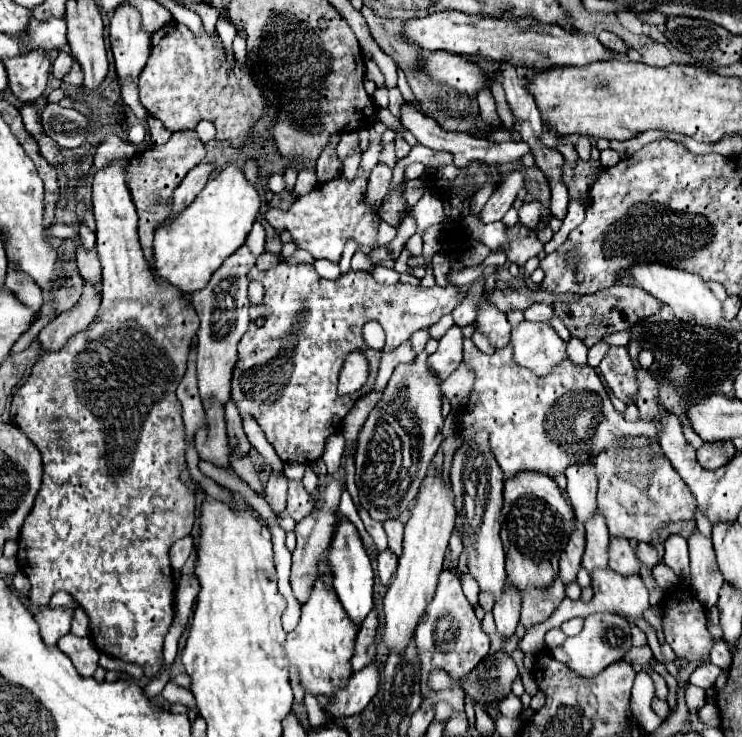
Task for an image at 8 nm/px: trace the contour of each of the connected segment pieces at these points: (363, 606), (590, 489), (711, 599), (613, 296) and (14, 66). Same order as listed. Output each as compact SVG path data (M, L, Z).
M347 518L339 524L339 528L335 532L327 560L331 564L331 570L335 572L333 588L341 600L343 610L347 612L349 620L355 626L361 626L361 622L373 608L373 568L371 568L371 562L369 562L369 556L367 556L363 544L361 544L361 538L357 534L357 528Z
M591 462L587 464L573 464L565 472L567 476L567 498L575 510L577 522L585 524L597 514L597 480L595 480L595 470Z
M697 530L689 536L689 556L691 556L691 580L693 594L705 606L711 608L719 600L719 590L723 586L723 576L715 564L715 552L709 538L701 536Z
M615 284L615 286L605 288L605 290L599 290L595 294L583 296L581 300L571 302L571 304L557 302L553 310L563 320L563 324L567 326L567 330L571 334L577 336L579 340L583 340L583 344L587 344L587 348L591 348L605 334L627 330L629 318L645 318L645 316L657 314L661 310L661 302L655 300L651 294L643 292L643 288L639 288L639 286Z
M29 52L27 56L13 56L11 60L3 60L3 64L9 74L9 88L21 102L37 100L43 94L49 78L49 68L51 68L51 62L45 52Z

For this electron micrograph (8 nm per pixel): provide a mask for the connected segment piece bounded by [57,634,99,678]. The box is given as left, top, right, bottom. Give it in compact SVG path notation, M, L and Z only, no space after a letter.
M67 634L65 638L59 640L57 646L63 654L67 654L71 658L71 662L75 664L79 676L85 676L85 678L93 676L93 672L97 668L99 652L91 644L91 638L77 638L73 634Z

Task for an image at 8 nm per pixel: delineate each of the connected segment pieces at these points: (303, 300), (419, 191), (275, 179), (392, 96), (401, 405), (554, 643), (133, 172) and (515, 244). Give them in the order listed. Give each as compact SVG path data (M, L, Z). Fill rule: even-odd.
M279 262L275 268L259 272L253 268L249 272L249 280L259 278L259 282L265 286L265 302L259 306L259 314L267 318L265 326L257 326L255 320L251 320L249 330L243 334L239 342L239 360L233 370L233 380L231 380L231 400L235 402L237 410L241 416L253 416L259 424L259 428L265 432L269 444L275 448L277 456L283 462L299 462L299 464L311 464L323 454L325 440L331 434L337 434L341 430L343 418L347 412L353 408L353 404L365 396L367 392L373 390L373 380L375 372L379 366L379 356L381 350L367 348L363 338L361 338L361 328L367 320L377 320L383 330L385 330L385 352L397 348L403 344L413 332L429 328L431 324L439 322L441 316L449 314L455 304L459 304L459 296L463 296L461 288L423 288L423 286L413 286L413 284L379 284L369 272L353 272L349 270L347 274L341 274L339 280L325 280L321 278L311 264L289 264L289 262ZM357 350L367 356L369 362L369 378L353 394L339 396L337 394L337 376L341 374L343 360Z
M421 178L408 180L405 183L404 198L408 206L414 206L423 196L426 187Z
M279 172L274 173L267 178L266 185L274 194L280 193L286 189L283 175L283 172Z
M395 86L395 88L389 88L389 110L391 110L395 116L399 116L399 104L403 104L403 102L405 102L405 100L403 100L399 88L397 88L397 86Z
M419 352L413 362L409 364L399 364L389 378L387 388L383 390L381 400L377 406L369 412L361 432L359 432L359 442L357 442L357 452L355 452L355 484L359 488L359 502L361 506L371 514L373 520L383 522L389 518L399 518L415 500L419 492L419 484L427 474L429 462L435 456L437 448L443 442L441 428L443 428L443 418L441 418L441 380L435 376L435 372L427 364L427 352Z
M553 628L546 633L545 644L548 648L553 649L561 646L565 638L566 635L559 628Z
M181 130L159 148L147 148L131 158L127 168L127 184L133 196L133 204L139 214L139 240L143 250L153 250L153 234L165 222L171 208L171 194L181 184L185 174L205 158L205 144L195 130Z
M523 226L523 232L525 232L523 236L519 236L519 238L515 236L515 240L511 240L511 244L507 244L507 252L505 252L509 262L515 262L519 268L523 268L529 258L535 258L543 252L543 244L535 236L535 232L525 226Z

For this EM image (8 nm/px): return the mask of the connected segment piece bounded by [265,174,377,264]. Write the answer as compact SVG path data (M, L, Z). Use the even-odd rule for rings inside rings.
M357 174L351 184L347 184L345 178L339 176L315 186L307 196L297 198L287 212L267 210L265 218L277 232L281 232L283 228L289 230L297 246L311 252L315 258L325 258L333 264L339 264L347 238L355 238L359 242L359 250L363 250L365 254L375 248L377 226L373 226L373 212L365 210L365 186L367 176Z

